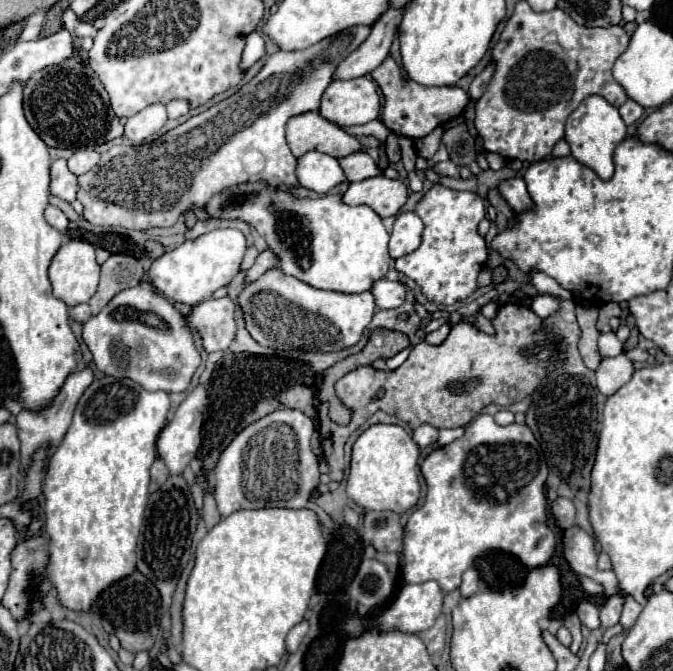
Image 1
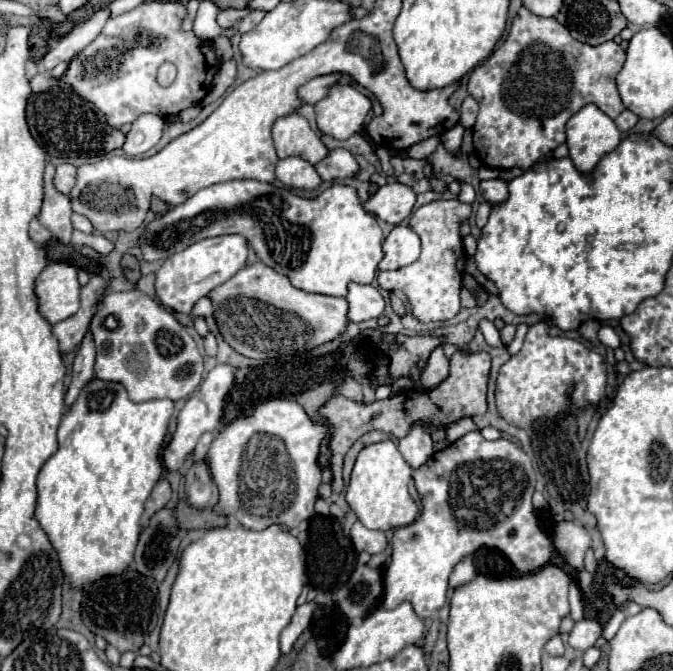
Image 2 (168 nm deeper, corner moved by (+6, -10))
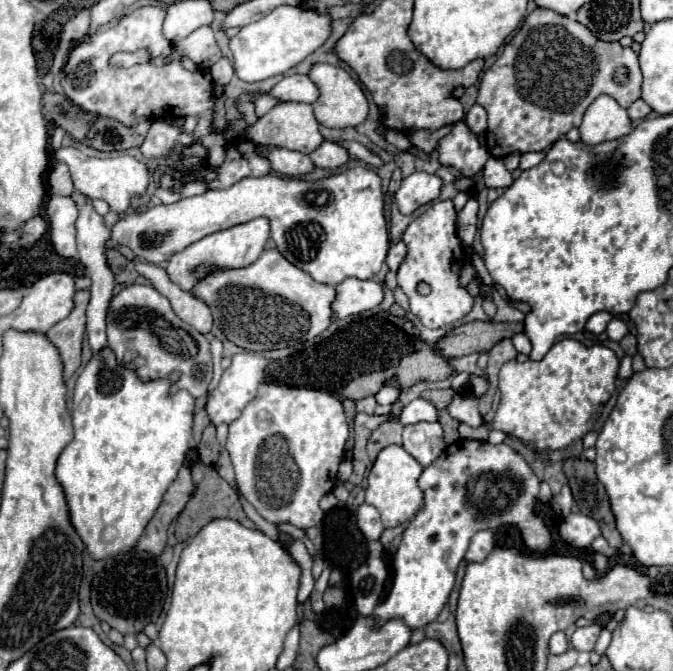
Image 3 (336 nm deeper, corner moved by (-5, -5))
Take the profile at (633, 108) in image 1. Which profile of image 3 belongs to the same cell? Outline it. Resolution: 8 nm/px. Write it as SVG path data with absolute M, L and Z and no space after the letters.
M642 99L634 101L634 103L628 107L628 115L630 115L632 121L634 121L634 119L644 119L644 117L648 117L650 113L652 113L652 109L650 109Z

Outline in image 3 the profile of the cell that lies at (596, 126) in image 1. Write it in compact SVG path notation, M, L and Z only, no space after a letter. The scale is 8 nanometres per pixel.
M600 95L584 113L580 125L580 137L588 145L598 145L600 141L624 137L632 131L632 121L624 107L616 103L610 95Z

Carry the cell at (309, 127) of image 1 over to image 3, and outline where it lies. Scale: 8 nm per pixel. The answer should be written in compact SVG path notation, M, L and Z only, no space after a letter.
M278 103L278 105L274 105L254 125L246 125L244 137L248 141L254 141L256 145L274 145L274 147L300 151L300 153L310 153L324 141L324 137L318 131L318 121L312 113L312 105L308 105L308 103Z

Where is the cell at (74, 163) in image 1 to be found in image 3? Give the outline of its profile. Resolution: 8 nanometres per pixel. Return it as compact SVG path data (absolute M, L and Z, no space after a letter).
M56 163L50 173L48 173L48 187L50 187L50 193L56 193L56 195L62 195L62 197L68 197L74 189L70 177L68 177L68 167L64 163Z

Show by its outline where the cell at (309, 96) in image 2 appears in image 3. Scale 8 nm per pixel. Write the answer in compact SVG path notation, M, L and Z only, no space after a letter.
M286 75L268 91L268 95L272 95L278 101L312 103L318 97L318 89L316 85L312 85L308 75Z

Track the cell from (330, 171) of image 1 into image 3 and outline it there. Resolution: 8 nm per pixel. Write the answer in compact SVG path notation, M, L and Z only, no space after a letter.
M270 149L270 151L262 151L260 153L264 159L270 161L272 171L282 173L286 177L302 177L306 173L310 173L314 169L312 159L304 153L296 153L290 149Z

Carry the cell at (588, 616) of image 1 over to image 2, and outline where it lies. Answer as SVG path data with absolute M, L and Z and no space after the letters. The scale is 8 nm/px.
M575 582L569 588L569 604L571 604L571 618L581 620L583 618L583 602L581 602L581 592Z

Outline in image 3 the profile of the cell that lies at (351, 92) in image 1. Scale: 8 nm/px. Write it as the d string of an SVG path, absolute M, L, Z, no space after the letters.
M314 63L308 71L308 77L316 83L316 87L320 91L318 99L312 103L312 109L314 109L316 119L324 127L356 127L366 119L368 101L360 89L360 85L350 77L348 71L344 71L342 67L336 67L336 65L328 65L328 63Z

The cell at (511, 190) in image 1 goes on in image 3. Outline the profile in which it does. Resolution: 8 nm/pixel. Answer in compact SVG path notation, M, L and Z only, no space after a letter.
M490 157L486 167L484 167L484 183L486 187L508 187L512 185L512 175L510 171L504 167L502 159Z

